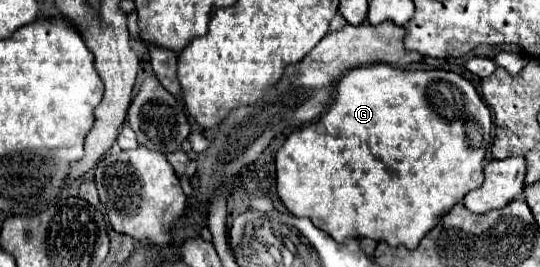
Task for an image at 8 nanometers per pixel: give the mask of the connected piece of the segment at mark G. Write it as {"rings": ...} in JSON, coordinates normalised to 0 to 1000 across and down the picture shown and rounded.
{"rings":[[[713,236],[657,251],[657,266],[646,266],[620,326],[620,371],[594,431],[594,446],[561,483],[543,491],[528,521],[524,551],[513,566],[509,581],[513,723],[517,745],[528,760],[528,775],[535,783],[535,798],[543,798],[546,813],[576,820],[594,865],[606,865],[620,903],[635,903],[643,888],[661,888],[661,895],[683,888],[694,903],[713,903],[724,925],[750,918],[754,933],[769,933],[783,895],[783,880],[798,865],[843,760],[850,760],[872,708],[883,708],[894,685],[894,596],[906,536],[909,536],[909,408],[891,378],[876,311],[857,281],[846,281],[839,266],[820,266],[820,258],[757,266]]]}

